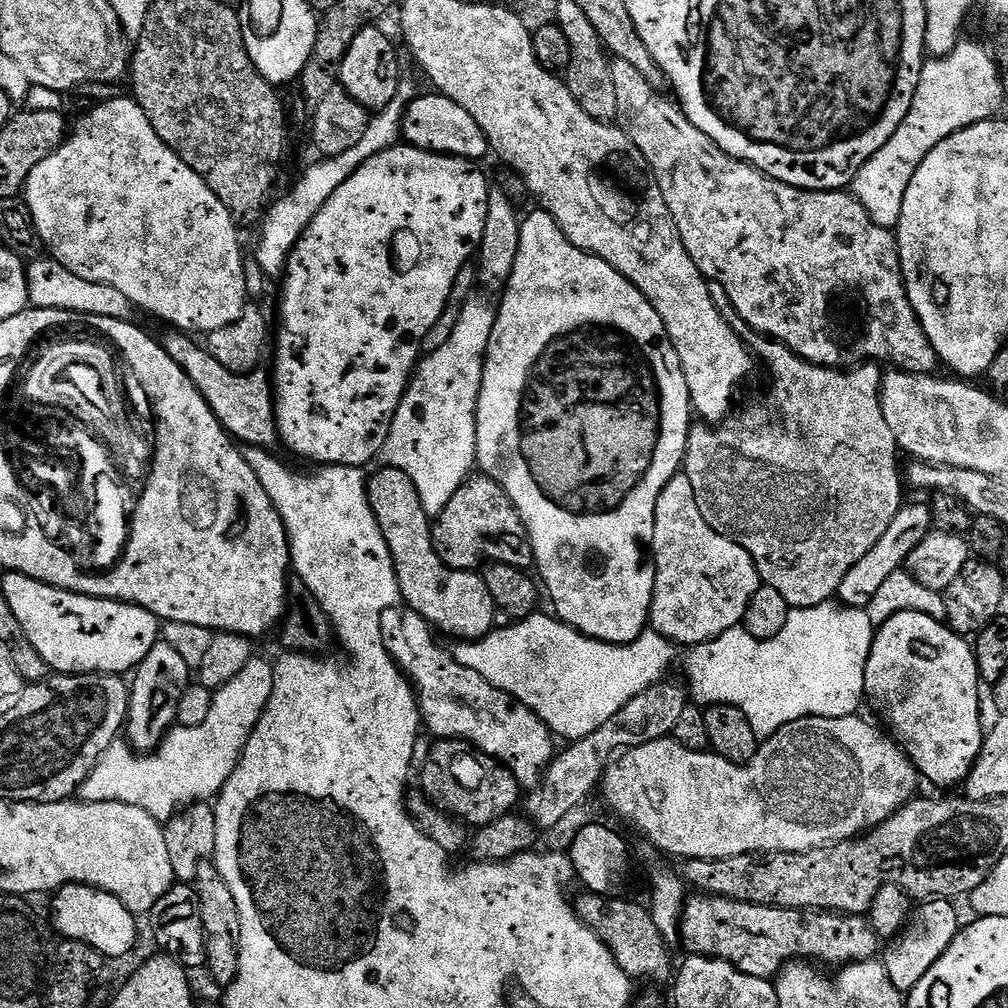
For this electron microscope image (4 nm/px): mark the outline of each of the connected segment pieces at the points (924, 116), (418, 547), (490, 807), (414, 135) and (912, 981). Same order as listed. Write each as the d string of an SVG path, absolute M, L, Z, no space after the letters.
M968 38L961 39L948 56L925 59L924 69L918 78L918 90L914 90L914 102L910 102L910 110L902 126L898 126L890 142L886 142L886 146L882 146L882 150L878 150L878 154L874 154L874 158L870 158L866 166L862 166L862 170L858 170L855 180L850 185L851 191L856 199L862 202L866 214L870 214L872 221L883 228L895 229L900 223L902 198L906 198L906 186L910 186L910 178L914 178L926 154L930 154L930 150L934 150L938 142L950 138L950 134L974 126L980 120L993 119L999 113L996 111L1004 104L1004 96L1006 89L1000 81L1000 70L993 53L989 49L987 52L982 45L975 44Z
M380 466L376 473L371 473L368 501L396 567L401 601L405 605L408 603L407 607L432 625L437 633L445 632L452 636L448 638L457 641L480 640L493 631L497 623L496 603L490 598L490 590L486 590L486 582L479 571L463 572L442 562L432 541L432 524L424 509L424 500L416 482L400 468Z
M440 738L435 743L424 760L419 787L432 803L444 809L448 815L464 821L473 829L485 828L490 822L509 815L519 800L521 803L519 782L499 760L476 751L467 740Z
M439 94L431 95L417 95L405 108L402 117L403 139L413 148L427 148L430 152L460 156L473 162L480 162L484 155L489 155L486 134L482 134L482 126L478 126L478 122L470 118L470 113L462 110L462 106L458 106L458 102L450 98Z
M949 900L923 901L914 911L907 926L897 939L898 943L884 958L890 980L900 992L909 993L930 970L934 962L948 951L960 929L958 914Z

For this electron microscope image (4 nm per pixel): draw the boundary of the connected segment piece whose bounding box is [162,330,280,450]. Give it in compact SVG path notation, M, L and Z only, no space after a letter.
M168 330L162 336L166 354L182 366L186 378L190 378L198 394L206 398L210 410L223 423L228 435L244 446L275 449L275 444L280 440L280 431L276 428L276 394L269 373L267 376L264 370L247 374L226 370L226 366L222 366L222 362L218 362L218 358L214 358L214 354L210 354L207 347L196 340L199 339L179 330Z

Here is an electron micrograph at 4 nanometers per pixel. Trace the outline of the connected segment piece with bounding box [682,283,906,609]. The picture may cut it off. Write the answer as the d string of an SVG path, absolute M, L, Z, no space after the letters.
M709 283L710 298L714 298L714 306L718 306L718 314L726 318L728 325L734 329L741 340L748 345L749 349L757 357L760 356L768 363L768 368L772 371L772 389L768 392L768 397L761 404L752 404L744 412L741 420L735 418L721 423L719 426L709 426L704 422L693 423L688 430L688 441L686 442L686 454L682 465L682 474L690 478L690 486L694 486L694 498L698 502L698 510L702 510L702 518L710 522L718 534L738 542L750 554L754 566L760 575L760 583L763 587L778 590L782 598L786 598L789 609L793 608L813 608L819 604L829 603L836 596L838 586L842 586L842 578L854 570L856 563L870 554L874 546L878 543L878 538L886 534L886 529L890 527L890 522L894 522L894 514L898 514L901 504L905 503L904 488L905 481L902 479L902 464L896 461L898 449L893 431L890 430L889 423L886 422L886 414L882 414L882 402L880 401L880 381L882 379L881 365L875 362L859 365L851 370L841 370L839 368L823 368L821 364L811 364L809 360L802 359L798 354L794 354L780 340L772 340L769 336L761 336L749 324L744 321L734 310L734 302L730 302L730 296L722 286Z

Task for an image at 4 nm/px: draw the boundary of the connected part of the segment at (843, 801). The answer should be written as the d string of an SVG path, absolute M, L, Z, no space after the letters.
M859 715L843 716L842 718L807 716L801 720L784 724L776 733L761 743L759 750L748 764L735 764L726 758L717 756L711 750L695 752L694 749L679 744L676 738L646 742L646 746L629 748L619 759L609 764L602 777L604 804L618 819L625 820L632 828L637 828L644 835L643 839L655 846L661 853L667 854L669 857L684 856L683 858L688 860L721 860L722 858L770 852L809 852L815 848L826 848L829 844L851 840L869 830L879 828L889 816L895 814L917 795L916 787L922 784L920 773L917 772L911 758L905 754L895 739L883 727L875 728L874 725L867 724L866 721L860 719Z

